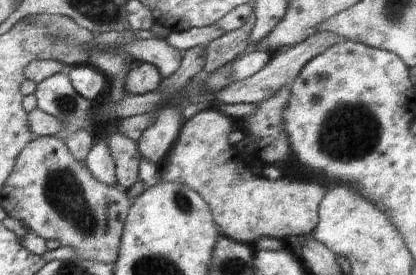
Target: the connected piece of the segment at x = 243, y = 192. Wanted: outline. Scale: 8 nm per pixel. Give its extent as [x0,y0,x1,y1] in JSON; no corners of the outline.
[158,108,328,247]

